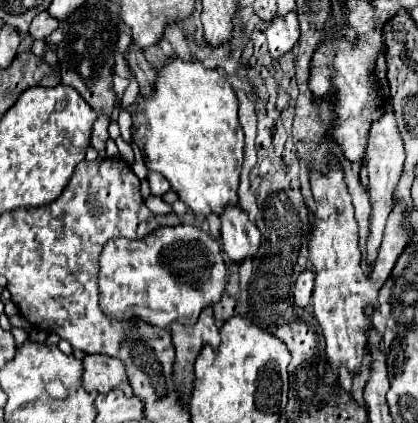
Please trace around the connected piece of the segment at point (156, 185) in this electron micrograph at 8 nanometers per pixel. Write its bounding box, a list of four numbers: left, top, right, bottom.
[147,171,171,195]

